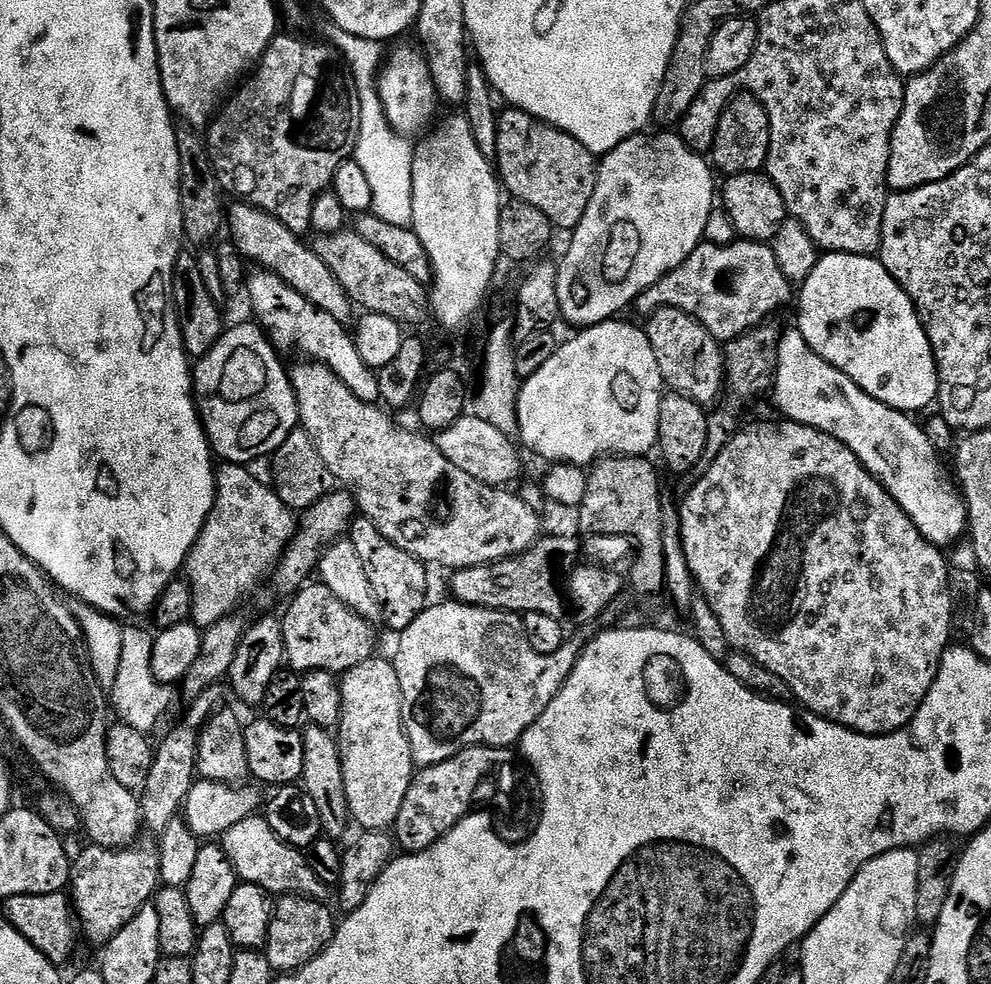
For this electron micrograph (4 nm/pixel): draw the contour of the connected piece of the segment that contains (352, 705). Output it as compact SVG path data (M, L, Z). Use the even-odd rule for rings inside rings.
M373 658L362 662L358 666L351 668L349 672L343 673L340 680L340 697L342 698L343 711L338 725L338 743L340 745L340 757L342 758L342 778L346 782L346 802L348 803L348 814L353 825L357 824L357 829L369 832L383 832L391 829L398 818L398 810L402 810L402 798L406 798L406 790L410 790L410 782L414 775L414 765L412 762L412 751L408 736L404 733L404 719L402 718L402 690L398 686L398 674L395 663L391 659L379 660Z

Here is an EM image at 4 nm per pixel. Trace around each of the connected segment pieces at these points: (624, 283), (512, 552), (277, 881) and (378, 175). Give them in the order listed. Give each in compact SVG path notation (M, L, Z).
M660 130L657 136L652 136L647 140L647 135L637 134L626 138L618 145L613 152L603 153L602 159L599 161L596 169L596 185L588 198L586 206L586 214L582 218L582 222L578 222L578 226L571 233L572 241L568 244L568 253L564 256L564 261L559 261L558 271L556 274L556 285L558 286L558 306L560 307L560 316L568 319L570 323L577 324L577 329L583 330L592 327L593 324L602 324L606 320L619 317L620 311L624 307L635 305L635 302L644 291L650 286L654 286L667 272L672 272L682 262L686 262L686 258L695 248L704 240L704 231L706 230L706 222L710 218L710 214L714 211L712 204L712 195L714 197L718 192L717 177L714 175L713 169L710 167L709 161L705 159L701 153L692 151L684 144L684 139L672 130Z
M315 362L300 363L304 364L291 365L290 368L292 389L296 395L298 410L300 411L299 427L314 442L314 446L326 466L329 477L331 477L333 481L341 480L341 482L344 483L341 485L343 485L345 489L350 490L352 496L355 497L355 507L358 509L359 515L363 517L363 519L369 520L390 542L394 542L394 546L406 550L406 554L418 558L425 566L441 564L442 567L448 568L447 570L455 570L457 568L473 568L479 564L497 564L499 560L508 560L511 556L520 555L521 552L532 547L537 540L541 539L541 513L532 511L520 494L508 492L512 490L504 486L483 484L482 482L478 482L478 478L470 478L470 474L466 474L466 470L458 470L458 466L454 466L454 462L450 462L450 458L446 458L446 454L442 454L442 450L438 450L433 439L421 434L419 431L416 431L417 433L407 432L406 429L399 428L399 426L387 416L389 413L385 411L383 407L362 402L362 400L355 396L324 364L317 364Z
M257 814L238 822L238 826L230 826L230 830L226 830L223 834L222 847L226 858L232 863L237 877L245 884L265 888L270 894L295 894L321 902L329 899L327 897L330 892L329 885L322 883L318 876L310 870L305 853L299 848L292 848L286 842L282 842L282 838L278 838L278 834L274 834L274 830L270 830L270 822L263 815Z
M379 95L364 96L360 106L360 129L356 132L356 147L354 159L358 166L362 166L362 174L366 174L366 182L370 184L372 195L371 211L382 222L390 222L394 226L409 227L412 223L412 154L413 145L407 144L405 137L395 132L388 124L384 114L384 108L380 105Z

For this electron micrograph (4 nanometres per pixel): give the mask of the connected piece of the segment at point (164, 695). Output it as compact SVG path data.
M124 628L122 638L122 656L118 662L118 674L114 678L114 686L110 690L110 704L121 721L134 730L145 734L152 731L160 724L160 719L168 712L172 704L173 689L167 684L158 682L152 673L152 642L154 636L150 631L143 632L140 628Z

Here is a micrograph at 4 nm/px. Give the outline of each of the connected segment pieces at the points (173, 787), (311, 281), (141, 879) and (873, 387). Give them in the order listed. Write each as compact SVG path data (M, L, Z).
M213 686L203 692L198 699L187 705L188 713L180 720L177 728L168 732L168 737L155 749L150 766L150 774L146 778L144 787L139 793L140 819L145 833L159 834L164 832L169 821L181 809L184 800L190 794L192 785L198 779L196 770L196 747L200 737L200 729L211 718L212 713L217 711L220 700L219 687Z
M243 202L233 203L233 208L226 212L226 232L229 232L231 243L236 245L236 249L245 261L252 260L265 272L273 272L282 282L286 282L302 298L310 301L315 308L330 314L330 318L341 322L348 322L353 319L352 311L354 305L352 299L346 294L346 290L330 274L326 262L318 258L318 254L311 247L308 248L303 243L301 237L296 236L278 218L266 215L260 208L253 208L251 204Z
M155 839L127 848L88 846L70 864L70 903L79 931L92 944L103 946L138 914L149 907L160 882L160 850Z
M830 252L819 257L819 260L813 266L813 272L809 277L799 285L798 300L800 296L800 321L798 327L802 338L817 352L823 360L830 362L840 372L846 373L847 376L855 382L866 394L870 394L875 400L880 400L884 404L889 404L892 408L897 408L899 412L905 414L917 414L923 408L933 407L936 400L936 391L940 383L936 377L936 359L932 354L932 347L926 338L926 330L918 318L915 306L912 305L912 299L900 289L898 281L889 274L880 263L876 256L855 256L845 252Z

